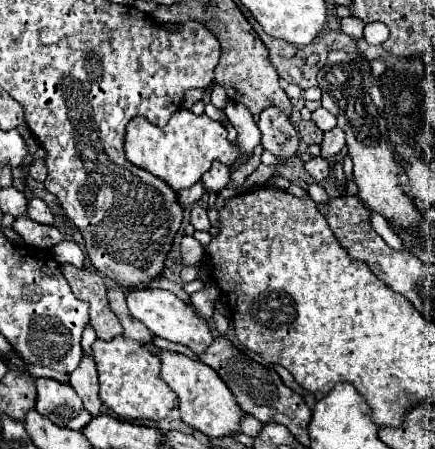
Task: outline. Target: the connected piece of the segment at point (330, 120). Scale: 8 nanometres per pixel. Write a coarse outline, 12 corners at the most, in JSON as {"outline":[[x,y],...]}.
{"outline":[[323,109],[313,111],[311,117],[321,131],[329,131],[337,125],[335,117]]}

